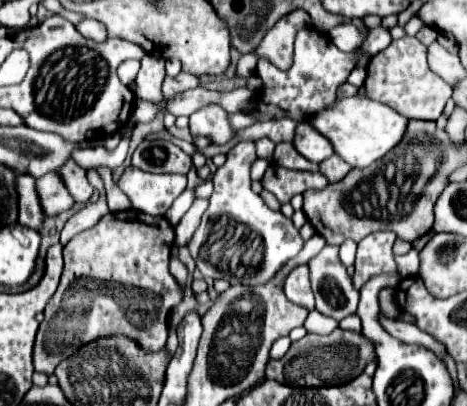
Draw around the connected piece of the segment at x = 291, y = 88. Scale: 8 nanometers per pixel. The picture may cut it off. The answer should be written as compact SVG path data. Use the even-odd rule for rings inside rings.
M313 27L301 29L295 37L295 61L293 61L291 69L281 71L265 59L257 63L255 73L263 79L263 89L261 89L261 95L257 97L257 103L255 103L255 109L251 115L259 123L277 121L277 119L285 119L285 117L295 119L295 121L309 119L317 111L321 111L337 101L335 93L337 93L339 85L343 85L347 81L349 73L353 71L353 67L357 65L357 59L361 55L373 57L379 51L383 51L385 47L389 47L389 43L391 43L389 29L377 27L377 29L369 31L369 37L365 39L365 43L361 45L359 51L343 53L335 47L335 43L329 39L329 35L323 35L321 31L317 31Z

